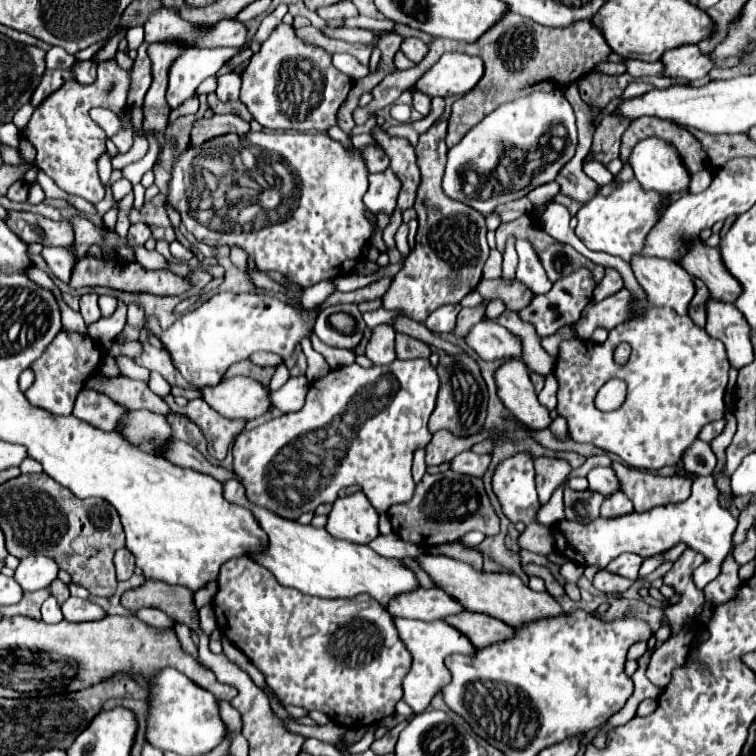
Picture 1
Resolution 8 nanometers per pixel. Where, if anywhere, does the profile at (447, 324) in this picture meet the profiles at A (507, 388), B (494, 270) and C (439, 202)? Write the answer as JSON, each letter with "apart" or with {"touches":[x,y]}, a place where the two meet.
{"A":"apart","B":"apart","C":{"touches":[440,306]}}

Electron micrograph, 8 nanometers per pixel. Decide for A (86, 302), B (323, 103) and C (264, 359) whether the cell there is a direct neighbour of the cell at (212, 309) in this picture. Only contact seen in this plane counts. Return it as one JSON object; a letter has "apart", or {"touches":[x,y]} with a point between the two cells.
{"A":"apart","B":"apart","C":{"touches":[267,351]}}

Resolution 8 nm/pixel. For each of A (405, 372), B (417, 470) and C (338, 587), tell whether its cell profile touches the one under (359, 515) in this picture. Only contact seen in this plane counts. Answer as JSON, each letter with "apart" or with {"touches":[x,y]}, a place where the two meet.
{"A":{"touches":[369,501]},"B":"apart","C":{"touches":[344,539]}}

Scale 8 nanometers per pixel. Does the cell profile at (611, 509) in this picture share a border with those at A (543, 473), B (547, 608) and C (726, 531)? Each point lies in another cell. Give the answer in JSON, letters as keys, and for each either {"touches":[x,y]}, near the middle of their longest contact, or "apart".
{"A":"apart","B":"apart","C":{"touches":[616,516]}}

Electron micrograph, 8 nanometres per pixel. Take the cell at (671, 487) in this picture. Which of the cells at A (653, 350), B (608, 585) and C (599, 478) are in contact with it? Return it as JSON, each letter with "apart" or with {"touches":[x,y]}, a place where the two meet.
{"A":{"touches":[636,468]},"B":"apart","C":{"touches":[615,477]}}

